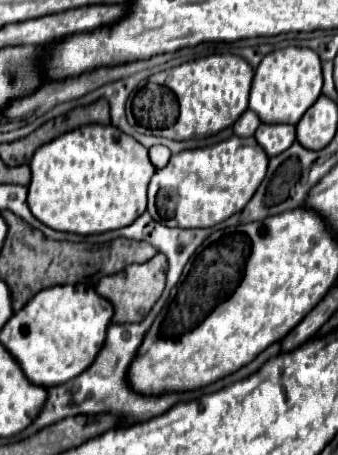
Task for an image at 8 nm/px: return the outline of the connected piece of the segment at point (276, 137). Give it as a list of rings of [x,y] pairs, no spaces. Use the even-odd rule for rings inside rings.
[[[260,124],[254,136],[264,152],[272,158],[292,146],[296,140],[296,130],[290,124]]]

